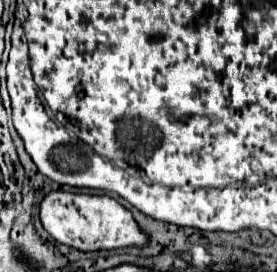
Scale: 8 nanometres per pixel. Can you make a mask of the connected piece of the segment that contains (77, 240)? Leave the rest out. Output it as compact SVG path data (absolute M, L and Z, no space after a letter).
M53 191L43 199L39 217L47 233L51 233L59 243L75 247L79 251L143 247L147 243L147 235L139 231L131 211L109 195Z

